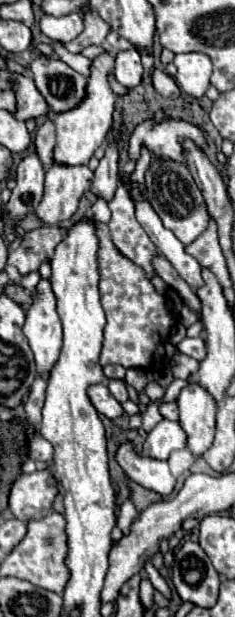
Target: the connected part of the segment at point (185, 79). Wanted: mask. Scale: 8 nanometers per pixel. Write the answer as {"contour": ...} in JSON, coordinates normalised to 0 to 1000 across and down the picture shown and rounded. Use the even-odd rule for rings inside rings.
{"contour":[[[766,86],[740,92],[740,105],[757,109],[749,118],[757,141],[817,157],[860,157],[894,141],[902,118],[894,92],[868,86]]]}

